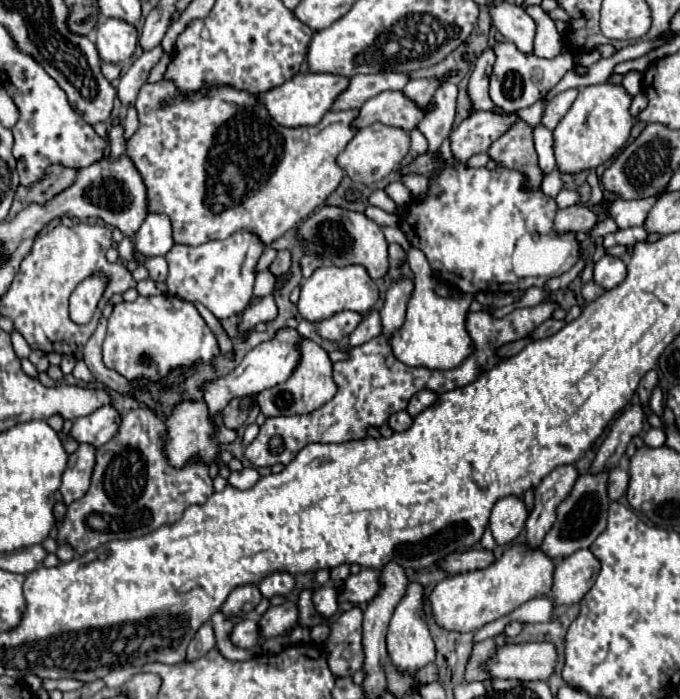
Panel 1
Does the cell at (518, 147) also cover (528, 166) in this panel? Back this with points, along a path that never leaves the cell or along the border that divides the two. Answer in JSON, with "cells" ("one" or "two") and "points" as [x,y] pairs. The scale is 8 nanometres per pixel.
{"cells":"one","points":[[518,157]]}

